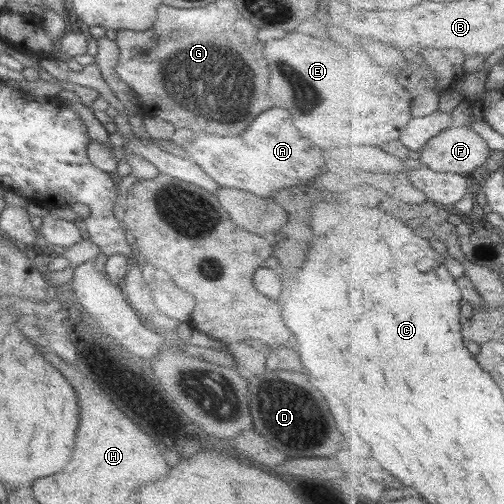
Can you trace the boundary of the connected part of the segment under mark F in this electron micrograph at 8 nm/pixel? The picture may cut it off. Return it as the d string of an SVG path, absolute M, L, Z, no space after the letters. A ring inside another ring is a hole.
M450 127L420 150L419 163L439 172L475 176L491 155L489 143L471 127Z

